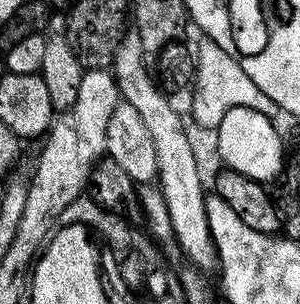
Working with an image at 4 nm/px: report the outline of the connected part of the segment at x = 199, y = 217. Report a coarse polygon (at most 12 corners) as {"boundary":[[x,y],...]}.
{"boundary":[[127,29],[110,72],[154,141],[177,249],[217,267],[206,191],[180,118]]}

